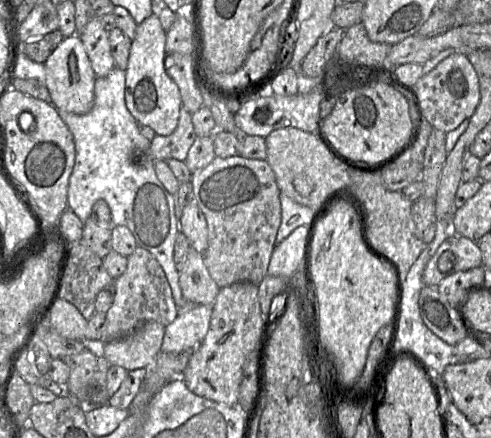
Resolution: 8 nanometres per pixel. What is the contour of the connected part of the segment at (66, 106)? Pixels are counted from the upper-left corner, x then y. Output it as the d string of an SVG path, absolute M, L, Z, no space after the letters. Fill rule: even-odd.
M78 34L64 37L45 62L46 86L51 103L58 109L77 115L89 113L95 100L94 86L97 78L85 46Z

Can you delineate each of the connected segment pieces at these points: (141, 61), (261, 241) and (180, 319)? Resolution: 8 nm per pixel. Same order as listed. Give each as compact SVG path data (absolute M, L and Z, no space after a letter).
M154 14L137 26L130 48L125 83L125 103L129 112L138 123L149 126L156 135L161 136L169 136L175 131L182 106L179 88L164 66L166 34Z
M241 156L215 157L205 168L192 173L194 198L205 216L208 228L208 247L203 262L219 288L239 282L259 285L267 275L275 239L281 223L280 191L273 170L266 160Z
M199 305L184 314L178 314L176 319L165 327L165 335L160 351L179 354L191 352L205 338L212 315L212 306Z

